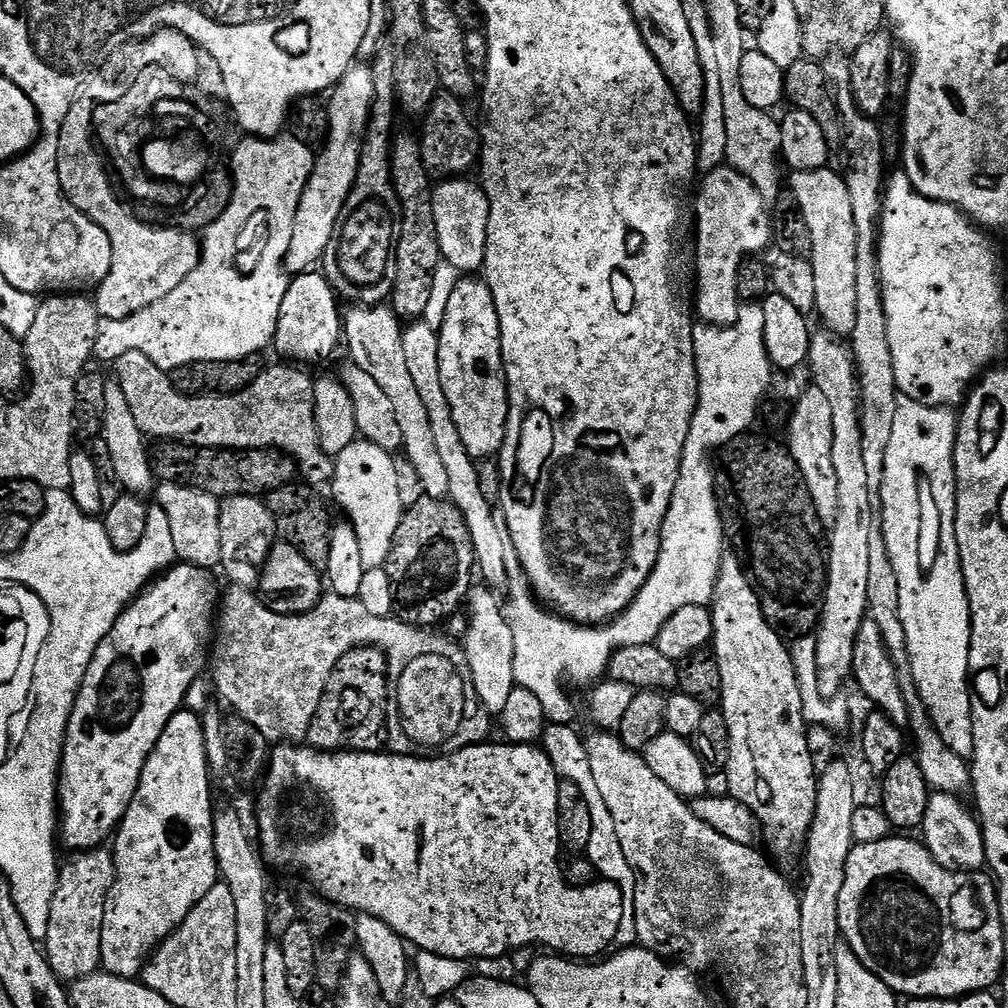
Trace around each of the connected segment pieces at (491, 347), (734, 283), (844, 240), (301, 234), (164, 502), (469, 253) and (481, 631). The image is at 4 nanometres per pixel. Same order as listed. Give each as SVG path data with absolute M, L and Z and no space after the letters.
M460 279L458 286L454 286L454 294L450 294L450 303L446 305L446 318L438 331L438 366L442 374L442 390L446 390L446 402L450 402L450 414L454 414L454 426L458 426L462 446L466 446L472 459L477 462L483 462L487 456L499 457L506 438L508 421L508 379L504 377L498 310L494 306L494 294L490 294L483 279Z
M721 166L707 173L703 179L699 181L698 191L694 196L694 243L696 245L696 262L694 265L694 312L705 324L718 324L723 326L732 323L740 313L742 301L738 294L738 266L742 266L744 260L760 254L760 251L762 251L767 244L771 245L773 243L772 218L770 215L769 201L764 200L760 191L754 186L754 182L750 182L750 178L746 178L738 170L734 170L730 166Z
M825 166L809 172L793 171L790 190L798 198L806 226L810 226L816 312L828 323L827 331L848 338L854 330L854 318L858 318L858 234L854 230L850 190L846 190L843 175L830 169Z
M364 62L349 68L348 73L331 89L327 97L328 138L315 157L312 173L306 182L301 201L298 202L294 234L291 235L290 250L284 259L284 266L289 273L297 274L315 269L323 261L328 248L334 244L344 204L356 185L362 141L370 127L372 103L375 100L372 70Z
M160 484L155 489L155 496L155 503L162 510L166 510L166 518L170 518L170 535L174 538L177 557L186 564L197 564L200 568L209 570L215 569L220 564L222 554L221 501L202 490L177 484Z
M444 178L433 187L432 201L441 257L462 274L479 273L486 258L486 226L490 218L483 187L476 182L471 184L468 178Z
M473 586L468 590L466 608L472 613L468 611L466 616L468 631L462 637L462 647L482 706L490 713L499 714L504 711L510 692L518 686L514 678L514 634L504 617L501 597L496 597L491 587L483 587Z

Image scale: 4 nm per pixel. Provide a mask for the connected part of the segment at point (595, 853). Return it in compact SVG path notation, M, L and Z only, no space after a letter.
M549 723L544 730L542 747L554 766L556 775L561 780L574 782L578 790L586 798L586 806L590 806L590 842L586 849L586 857L600 871L601 877L613 882L621 882L633 878L630 862L626 862L626 854L622 854L622 842L618 842L618 830L614 830L614 818L610 810L606 810L606 802L602 802L602 794L598 794L598 782L594 782L594 770L590 770L590 758L585 737L575 732L572 724Z

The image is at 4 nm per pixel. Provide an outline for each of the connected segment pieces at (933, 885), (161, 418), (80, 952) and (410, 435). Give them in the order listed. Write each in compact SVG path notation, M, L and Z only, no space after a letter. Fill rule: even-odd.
M893 834L882 842L866 842L856 844L850 850L850 858L846 862L846 882L842 882L842 894L838 894L838 926L843 943L866 966L866 970L873 972L890 990L904 998L917 1000L955 1000L957 996L968 996L971 992L987 992L993 986L992 983L1000 976L1004 968L1004 932L1006 925L1002 922L1000 913L1000 893L996 887L996 881L987 871L953 872L950 868L944 868L930 854L930 850L919 839L907 840L907 835ZM909 888L916 896L925 896L932 903L933 912L912 912L909 916L900 916L904 912L904 891Z
M132 352L116 359L115 379L122 386L122 394L126 394L126 406L130 406L130 414L134 414L134 422L144 431L145 437L157 436L160 442L179 442L190 444L193 448L277 448L293 457L299 475L309 485L331 485L332 476L336 473L336 462L328 455L318 438L318 426L314 414L313 377L299 372L299 367L267 368L260 373L260 377L246 390L236 392L233 396L183 396L172 385L169 373L159 369L146 355Z
M101 846L90 848L87 852L76 852L73 860L65 863L60 870L60 881L50 906L50 926L46 926L42 951L48 957L48 964L56 977L65 982L86 978L101 967L102 922L116 877L116 857L106 849Z
M352 306L349 312L342 320L342 332L346 337L346 344L348 340L348 352L350 355L351 363L358 365L362 370L366 370L366 374L370 374L370 378L374 378L374 382L378 382L378 386L382 386L383 392L390 398L390 403L394 406L394 414L398 418L398 427L402 430L402 438L404 439L404 447L402 449L403 455L408 455L408 460L412 463L412 468L416 471L416 476L420 479L420 484L424 489L422 489L423 495L426 496L438 496L441 498L448 496L448 487L450 486L450 481L446 475L446 466L442 463L442 457L438 455L438 446L434 444L434 430L430 428L430 414L426 414L426 406L422 402L421 396L418 394L418 390L414 386L414 378L410 378L410 370L406 367L406 353L402 351L402 338L404 337L402 331L402 321L395 312L392 311L391 307L388 306Z

